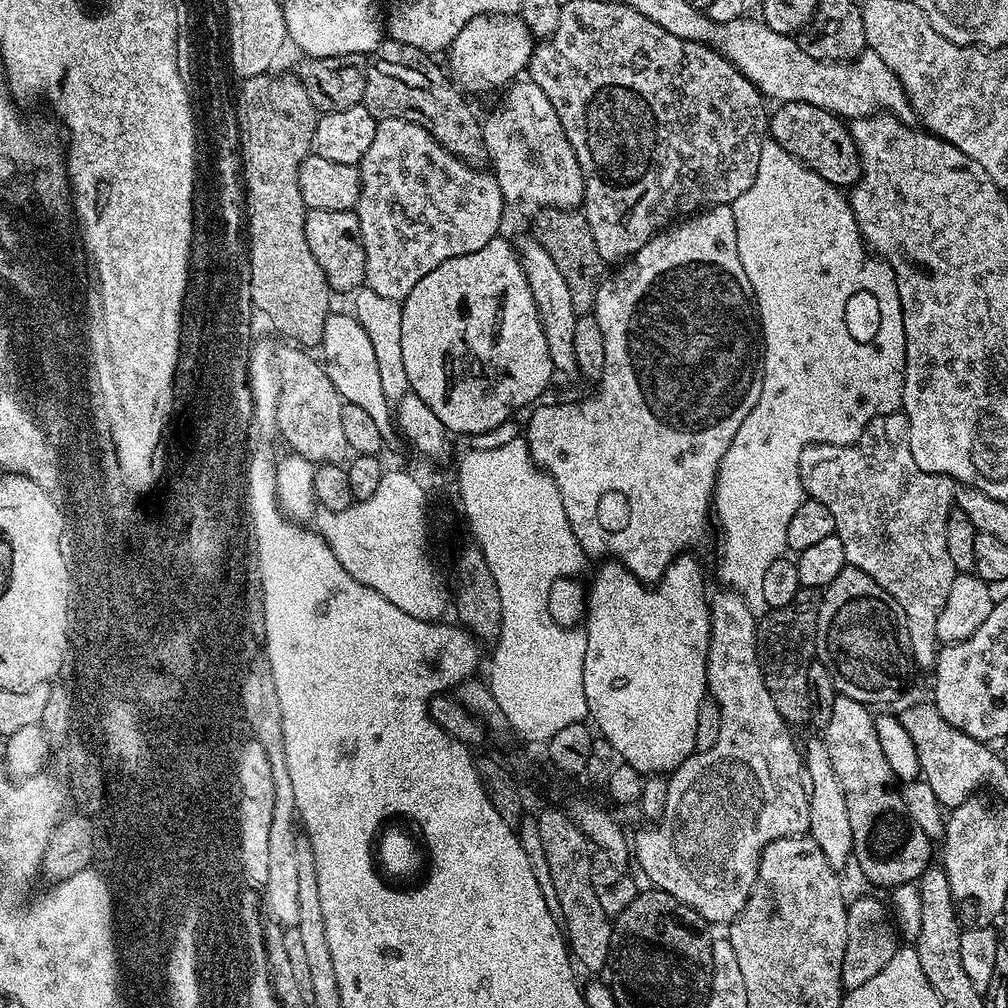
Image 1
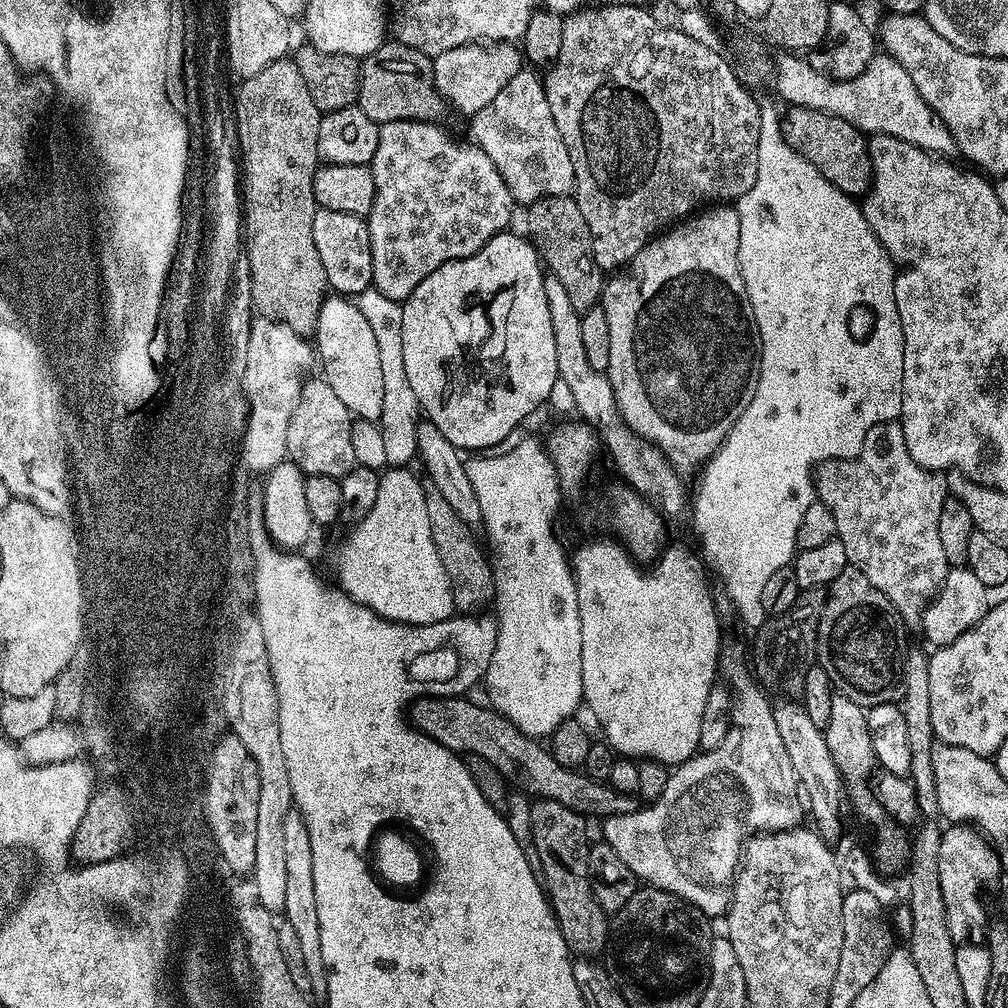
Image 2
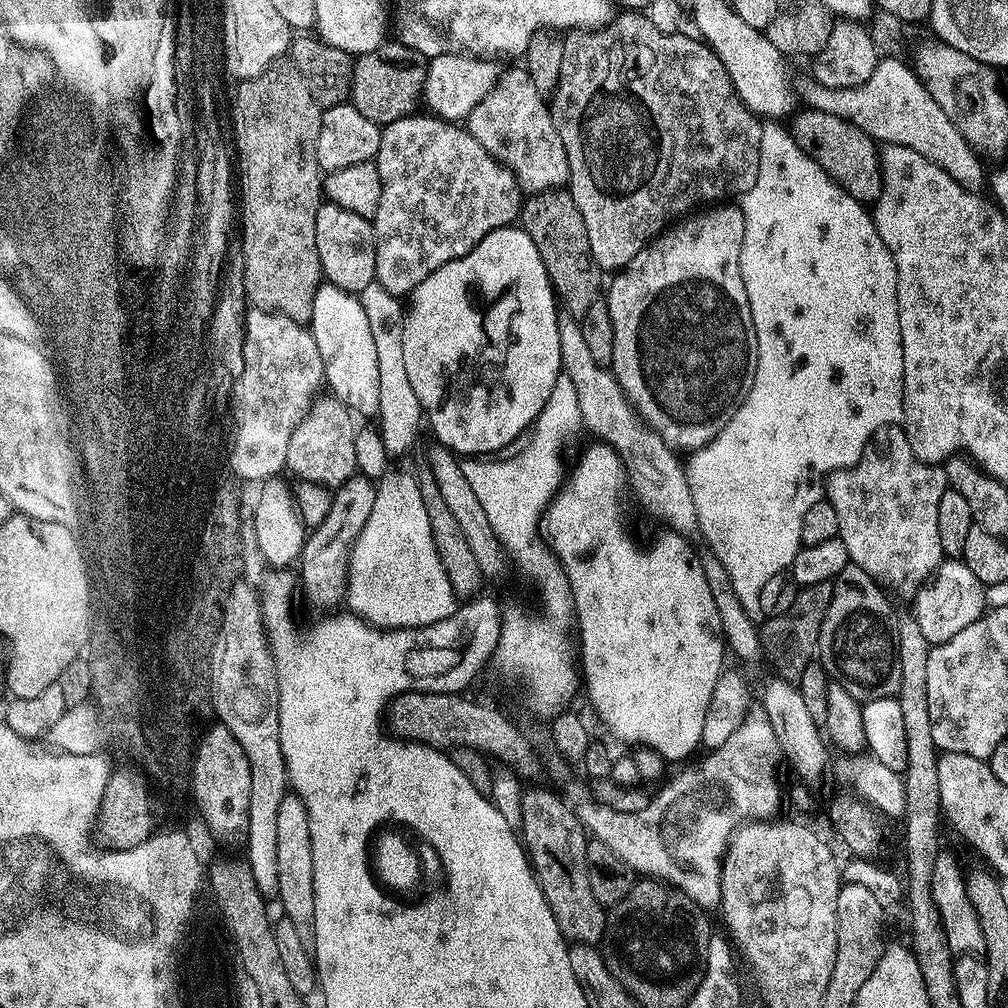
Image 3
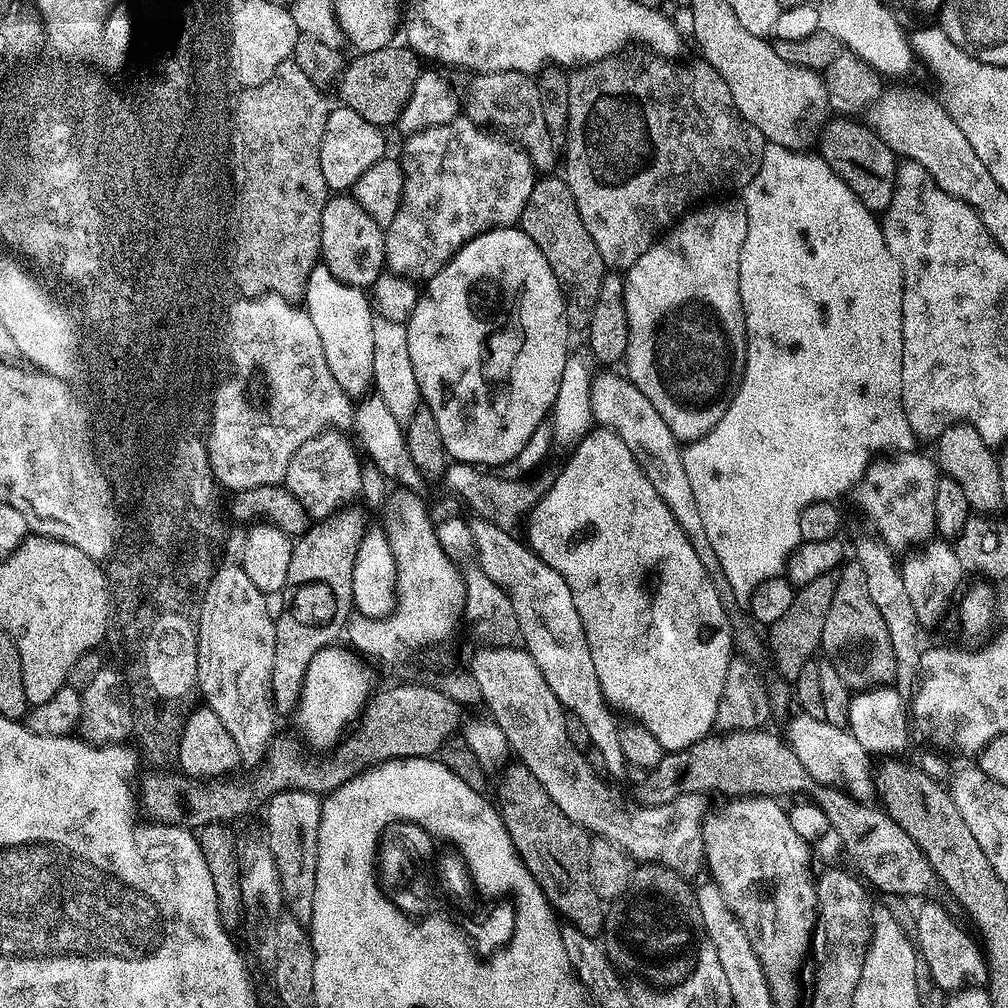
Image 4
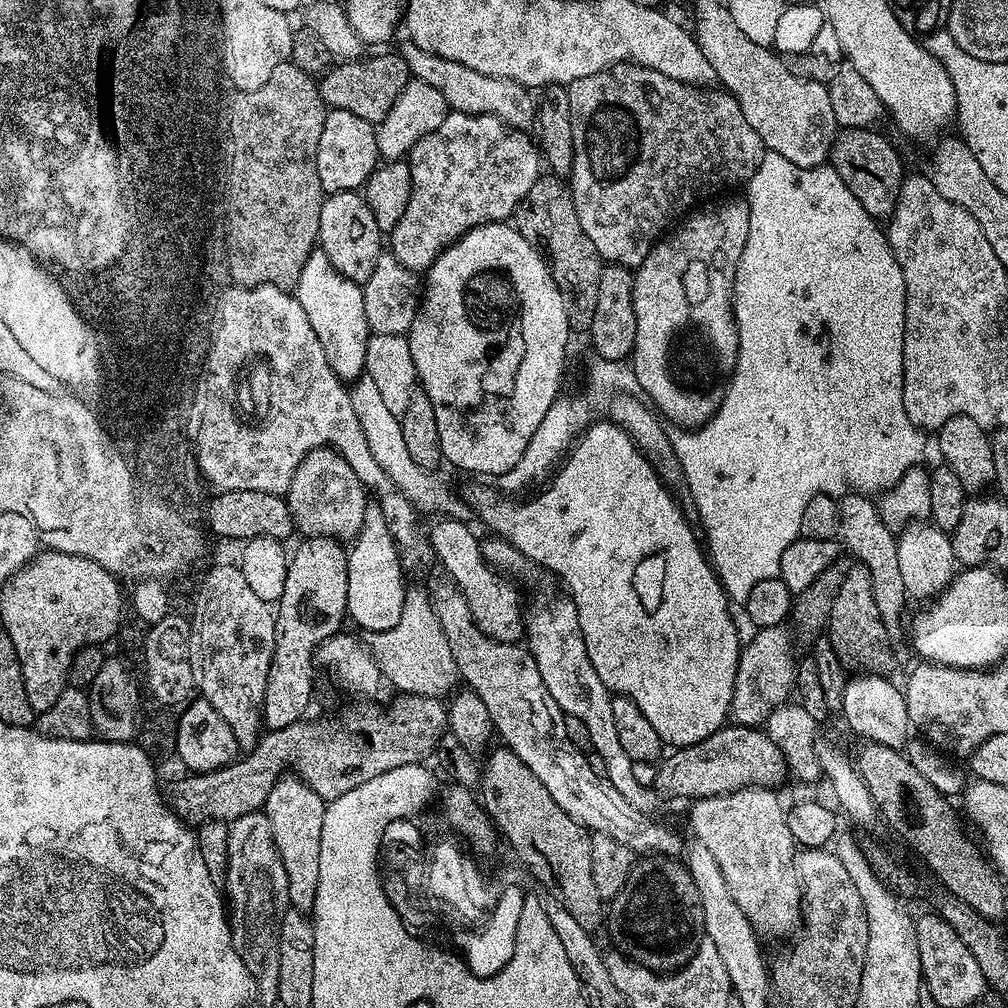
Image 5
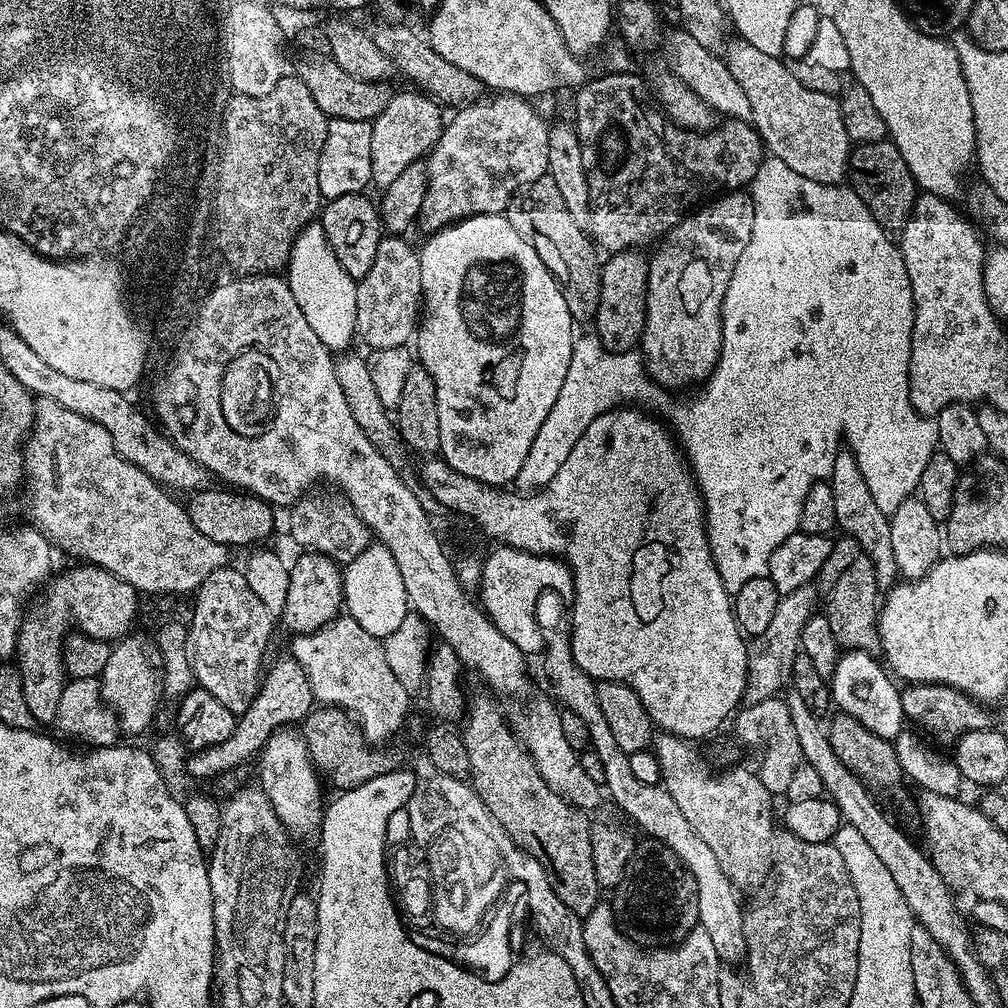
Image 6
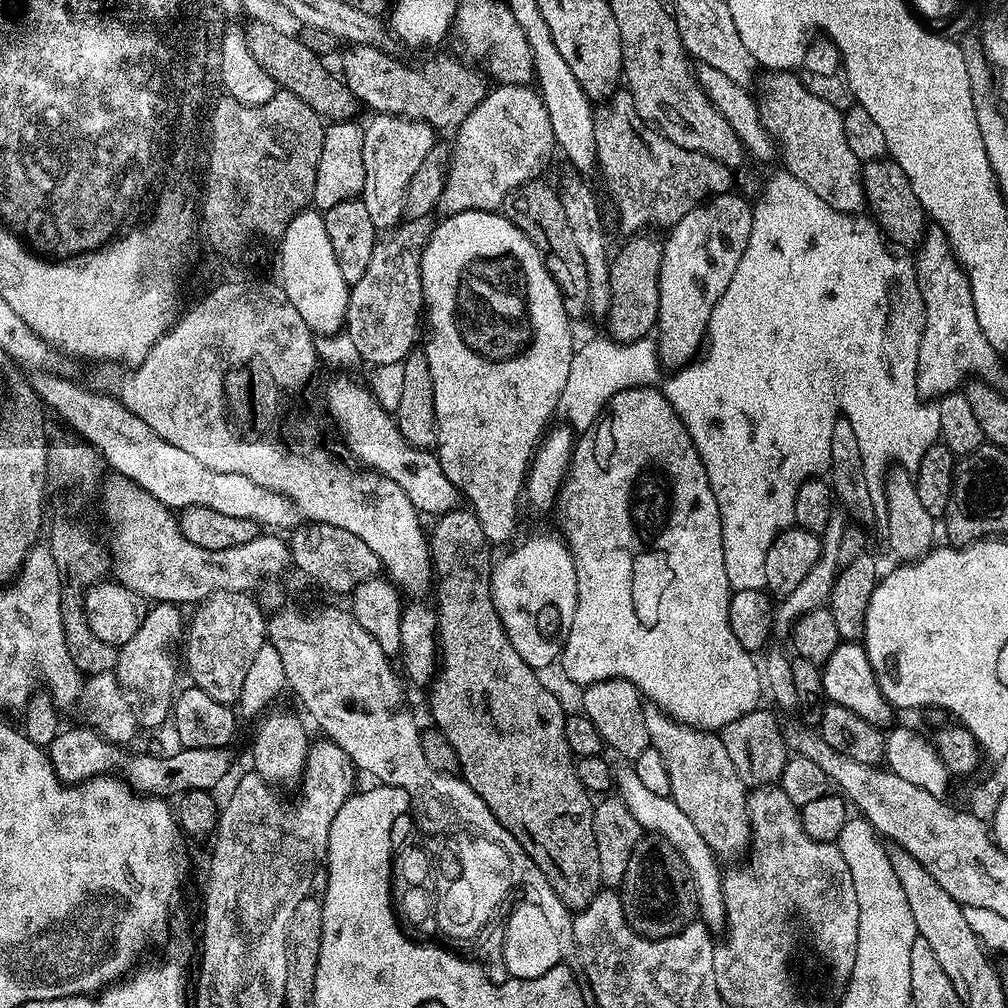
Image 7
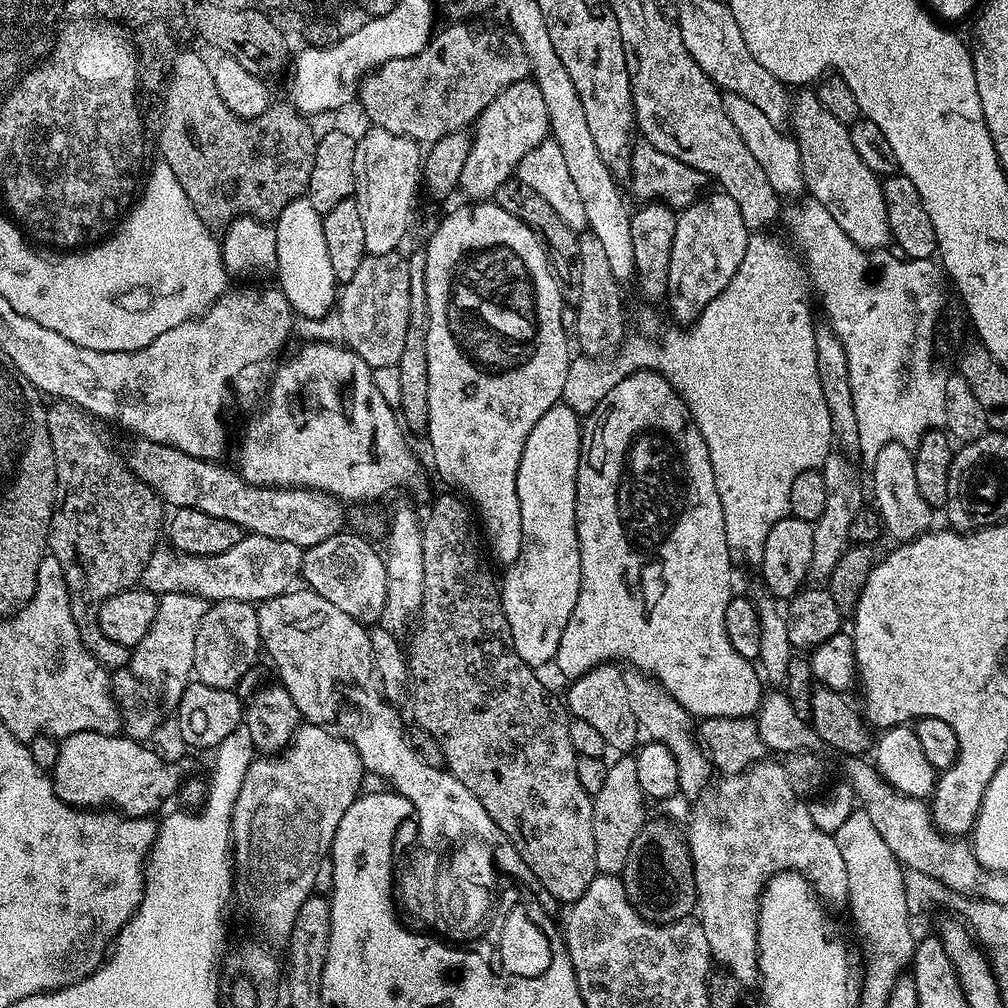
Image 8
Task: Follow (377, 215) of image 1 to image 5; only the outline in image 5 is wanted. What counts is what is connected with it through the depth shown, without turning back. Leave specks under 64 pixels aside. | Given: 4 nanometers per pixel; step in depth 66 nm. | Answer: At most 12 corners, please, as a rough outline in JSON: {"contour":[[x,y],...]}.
{"contour":[[449,111],[407,154],[392,256],[424,274],[542,174],[527,131]]}

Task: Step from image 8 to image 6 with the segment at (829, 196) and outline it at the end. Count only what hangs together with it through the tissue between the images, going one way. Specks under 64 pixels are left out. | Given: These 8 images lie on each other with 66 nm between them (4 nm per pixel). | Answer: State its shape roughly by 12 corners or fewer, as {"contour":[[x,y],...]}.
{"contour":[[729,39],[722,58],[765,149],[840,184],[850,141],[832,92]]}

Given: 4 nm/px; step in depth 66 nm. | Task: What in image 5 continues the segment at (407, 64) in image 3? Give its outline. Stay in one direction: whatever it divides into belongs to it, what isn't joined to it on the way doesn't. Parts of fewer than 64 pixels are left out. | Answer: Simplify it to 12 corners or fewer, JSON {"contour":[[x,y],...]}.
{"contour":[[403,55],[329,68],[318,87],[329,109],[379,125],[407,86]]}

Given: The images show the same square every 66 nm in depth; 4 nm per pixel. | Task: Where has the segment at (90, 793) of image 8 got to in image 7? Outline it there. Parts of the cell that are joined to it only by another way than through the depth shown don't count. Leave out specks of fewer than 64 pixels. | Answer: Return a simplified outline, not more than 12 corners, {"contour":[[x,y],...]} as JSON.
{"contour":[[90,727],[46,746],[56,776],[80,784],[121,772],[137,793],[216,790],[228,748],[124,756]]}

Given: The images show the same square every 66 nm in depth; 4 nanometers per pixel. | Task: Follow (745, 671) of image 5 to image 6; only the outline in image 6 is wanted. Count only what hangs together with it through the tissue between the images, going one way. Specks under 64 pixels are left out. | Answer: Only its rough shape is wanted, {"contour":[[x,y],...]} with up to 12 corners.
{"contour":[[815,583],[781,597],[765,633],[749,639],[749,705],[791,679]]}

